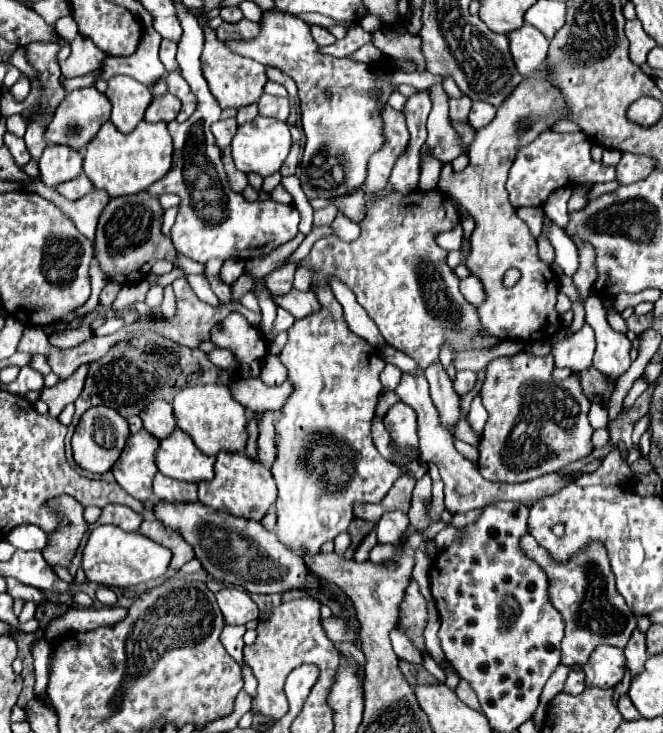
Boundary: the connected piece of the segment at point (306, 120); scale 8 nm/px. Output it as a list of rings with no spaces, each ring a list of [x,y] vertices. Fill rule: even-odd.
[[[267,11],[261,19],[261,33],[253,41],[231,41],[227,47],[233,49],[235,53],[243,57],[251,57],[259,61],[265,67],[277,67],[283,73],[287,73],[299,89],[299,99],[301,99],[301,123],[303,131],[307,137],[307,145],[303,151],[303,173],[301,173],[301,187],[309,199],[313,197],[323,197],[323,199],[335,199],[345,195],[351,189],[363,187],[367,179],[367,161],[371,153],[377,153],[383,147],[383,119],[379,117],[379,109],[387,105],[387,99],[391,93],[397,91],[397,85],[389,81],[379,81],[377,69],[385,69],[383,65],[367,65],[359,63],[353,59],[337,59],[323,55],[319,51],[319,45],[313,41],[309,25],[293,15],[283,15],[283,13],[271,13]],[[373,87],[379,87],[379,99],[375,99]],[[317,153],[327,153],[327,161],[321,165],[313,165],[313,157]]]

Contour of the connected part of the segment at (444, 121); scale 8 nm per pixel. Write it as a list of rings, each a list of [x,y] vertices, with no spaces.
[[[441,83],[431,85],[427,91],[431,91],[431,113],[427,121],[427,149],[429,155],[439,159],[441,163],[447,163],[459,155],[463,155],[463,147],[459,145],[457,133],[449,123],[449,95],[443,91]]]

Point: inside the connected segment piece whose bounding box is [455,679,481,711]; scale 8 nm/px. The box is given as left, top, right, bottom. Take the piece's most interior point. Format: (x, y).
(464, 692)

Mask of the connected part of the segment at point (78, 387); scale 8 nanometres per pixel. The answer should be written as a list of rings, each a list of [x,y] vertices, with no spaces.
[[[87,365],[79,367],[71,377],[59,381],[57,385],[41,389],[39,395],[49,405],[51,417],[57,417],[65,405],[73,403],[79,397],[79,393],[83,391],[83,385],[85,385],[85,377],[87,377]]]

